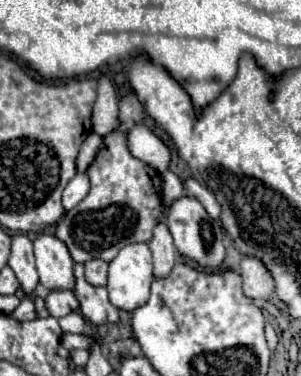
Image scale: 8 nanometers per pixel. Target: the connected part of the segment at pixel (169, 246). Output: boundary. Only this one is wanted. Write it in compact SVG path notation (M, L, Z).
M160 216L154 226L154 238L150 240L150 250L154 258L154 276L168 276L168 272L176 264L176 246L172 242L172 234L166 226L166 216Z

